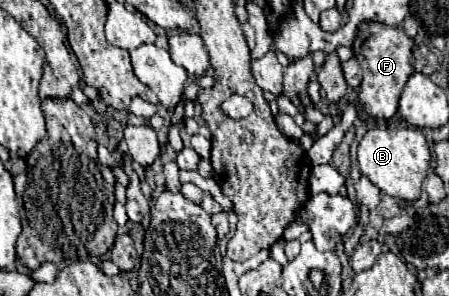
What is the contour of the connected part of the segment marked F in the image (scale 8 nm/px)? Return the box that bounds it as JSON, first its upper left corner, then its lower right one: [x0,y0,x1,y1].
[352,21,414,119]

